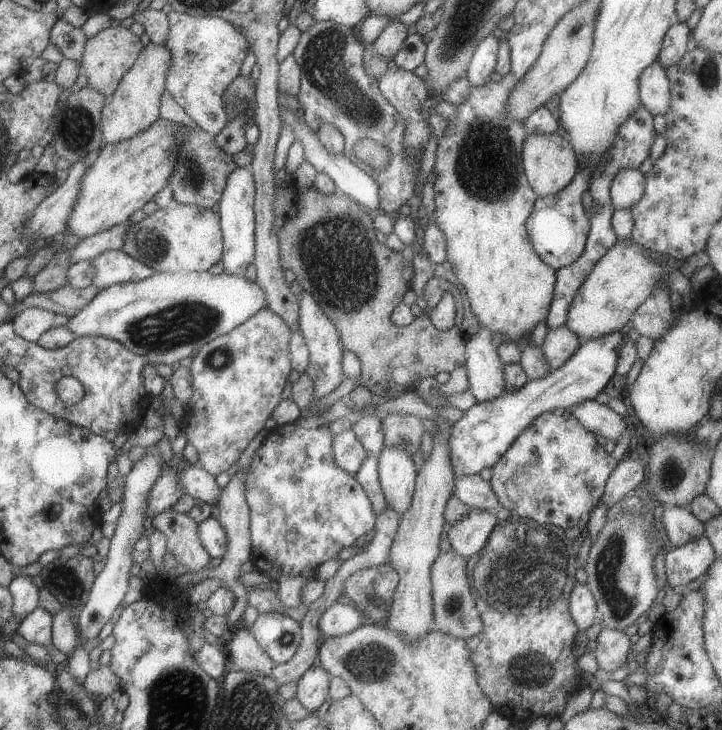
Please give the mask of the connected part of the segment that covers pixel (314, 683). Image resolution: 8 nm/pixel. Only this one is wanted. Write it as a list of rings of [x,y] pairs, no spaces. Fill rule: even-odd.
[[[316,663],[307,668],[296,680],[294,697],[307,712],[315,711],[328,698],[329,678],[330,674]]]

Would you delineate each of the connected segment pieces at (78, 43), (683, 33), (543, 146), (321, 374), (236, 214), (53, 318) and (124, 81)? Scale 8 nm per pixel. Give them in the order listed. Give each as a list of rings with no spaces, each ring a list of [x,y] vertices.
[[[59,17],[50,28],[49,34],[50,44],[58,49],[62,58],[71,59],[79,65],[87,39],[83,31],[69,24],[63,17]]]
[[[678,21],[670,26],[661,41],[657,62],[664,68],[673,66],[691,48],[690,30],[685,22]]]
[[[555,132],[529,133],[522,142],[522,167],[529,186],[536,192],[537,196],[553,196],[559,192],[578,171],[578,164],[572,146],[567,142],[566,137],[562,137]]]
[[[303,290],[297,298],[300,310],[298,318],[299,331],[303,335],[309,351],[309,362],[304,372],[312,380],[316,400],[318,400],[321,396],[331,392],[345,378],[341,368],[343,349],[337,329],[319,308],[317,301],[314,301],[313,297]]]
[[[249,166],[235,167],[226,178],[221,198],[218,200],[217,214],[222,232],[222,257],[224,272],[241,275],[254,259],[254,180]]]
[[[27,307],[20,310],[11,321],[14,333],[18,337],[35,343],[41,334],[49,328],[65,325],[68,317],[56,315],[37,307]]]
[[[149,42],[140,50],[131,68],[121,77],[101,109],[100,129],[105,144],[134,137],[159,119],[159,96],[166,90],[164,84],[169,65],[170,54],[165,45]]]

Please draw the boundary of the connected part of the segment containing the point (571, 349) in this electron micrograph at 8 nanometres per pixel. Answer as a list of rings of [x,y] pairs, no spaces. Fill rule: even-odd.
[[[567,327],[547,328],[543,344],[539,347],[551,369],[559,368],[579,348],[578,336]]]

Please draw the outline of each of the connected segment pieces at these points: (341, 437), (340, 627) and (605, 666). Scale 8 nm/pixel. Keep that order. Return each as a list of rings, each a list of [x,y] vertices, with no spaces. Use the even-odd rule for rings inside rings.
[[[351,428],[332,436],[332,452],[338,467],[351,475],[356,473],[367,454]]]
[[[339,600],[327,607],[318,618],[321,636],[336,637],[354,631],[363,625],[362,612],[350,602]]]
[[[601,625],[595,642],[594,655],[599,670],[613,672],[623,666],[630,648],[629,639],[623,631],[614,631]]]

